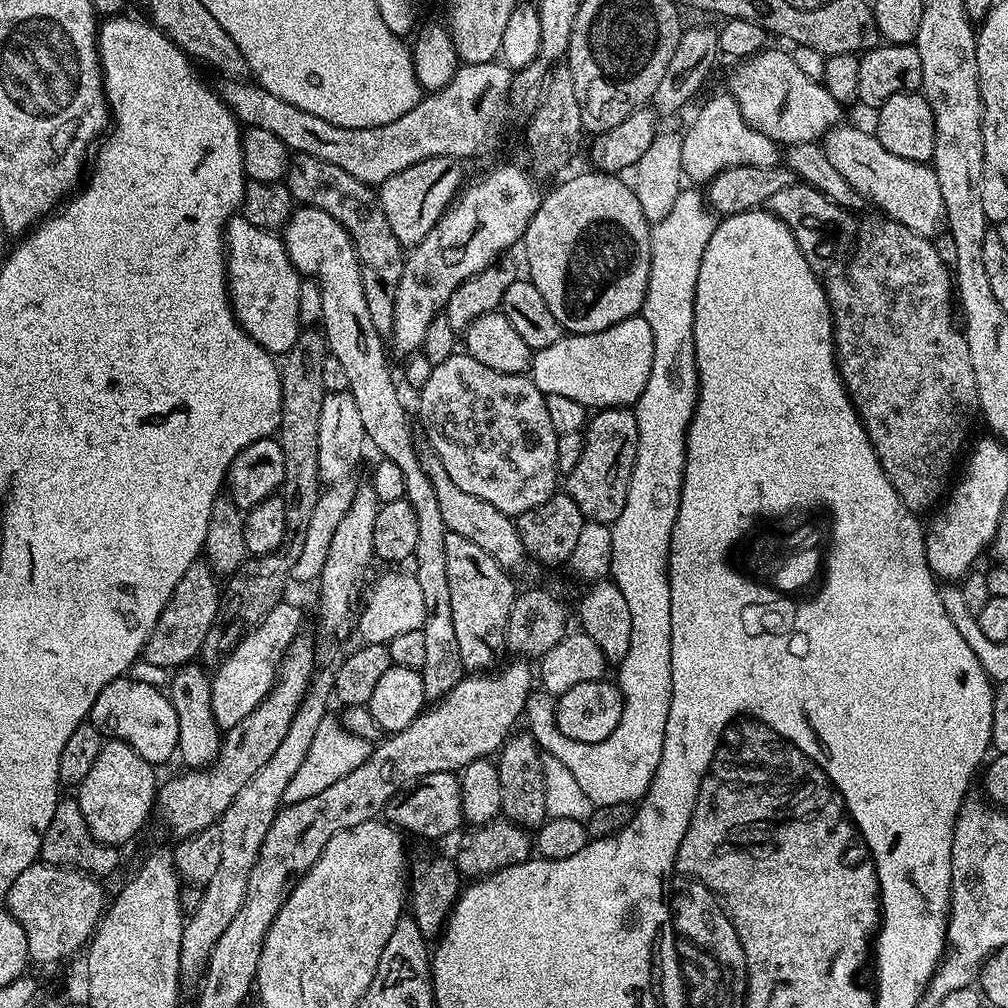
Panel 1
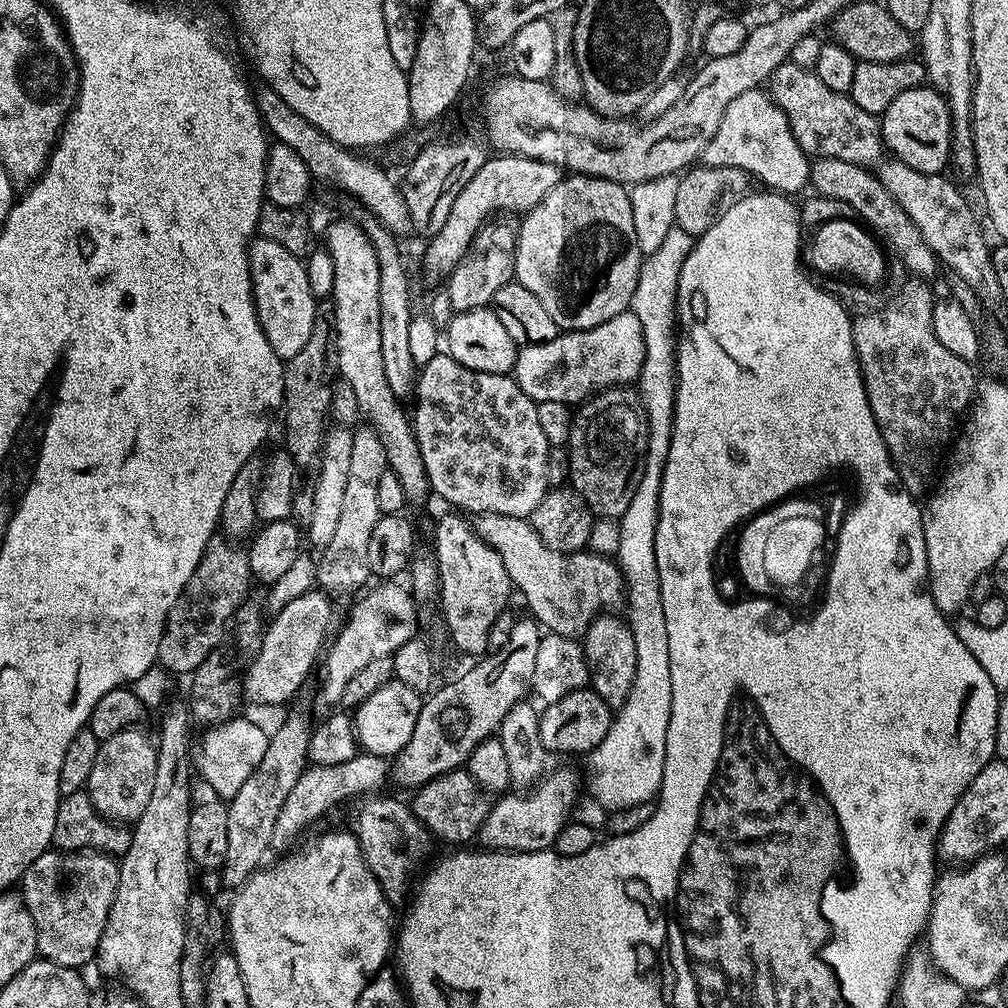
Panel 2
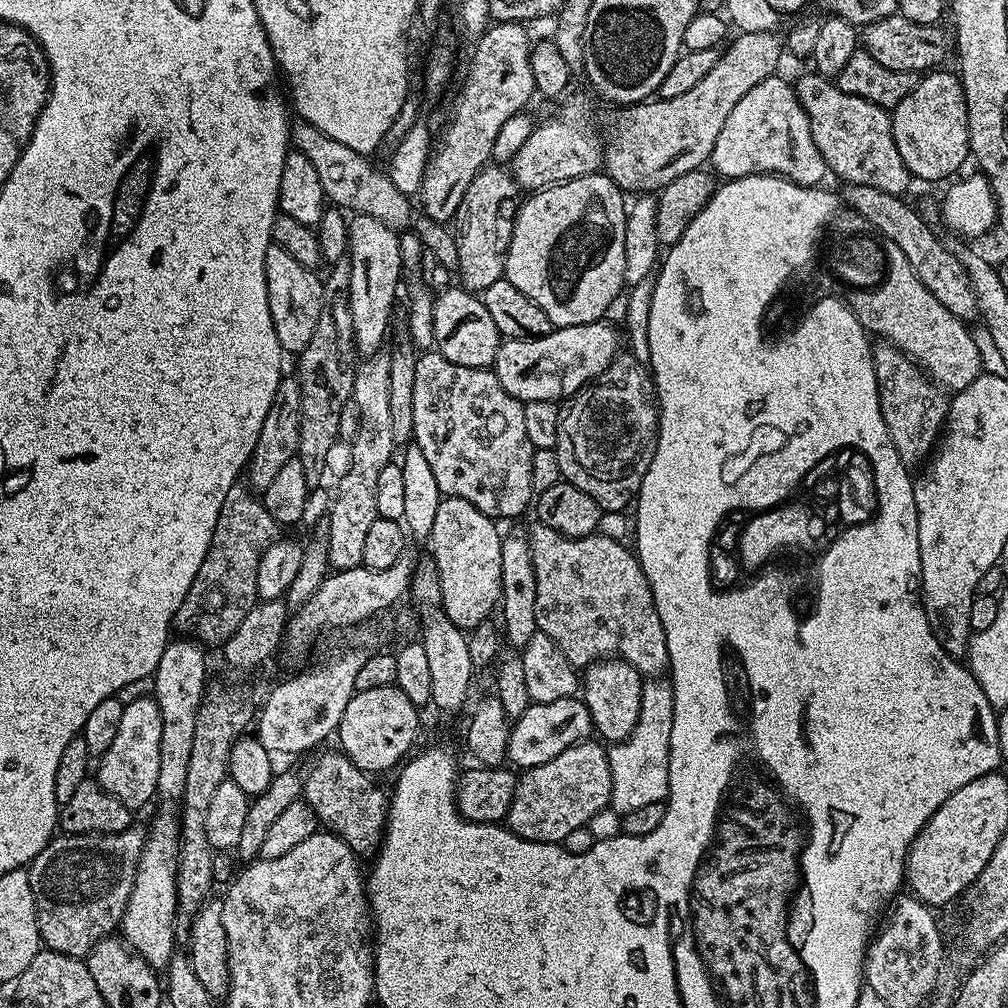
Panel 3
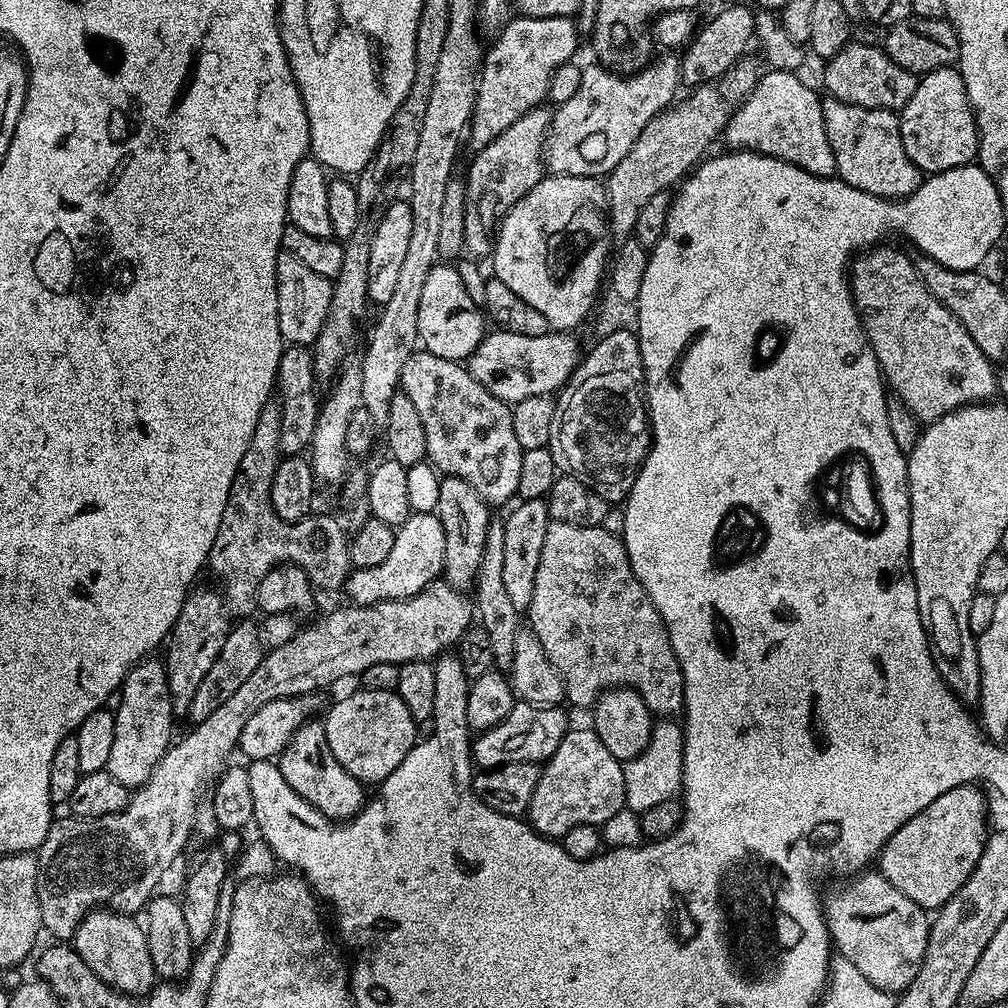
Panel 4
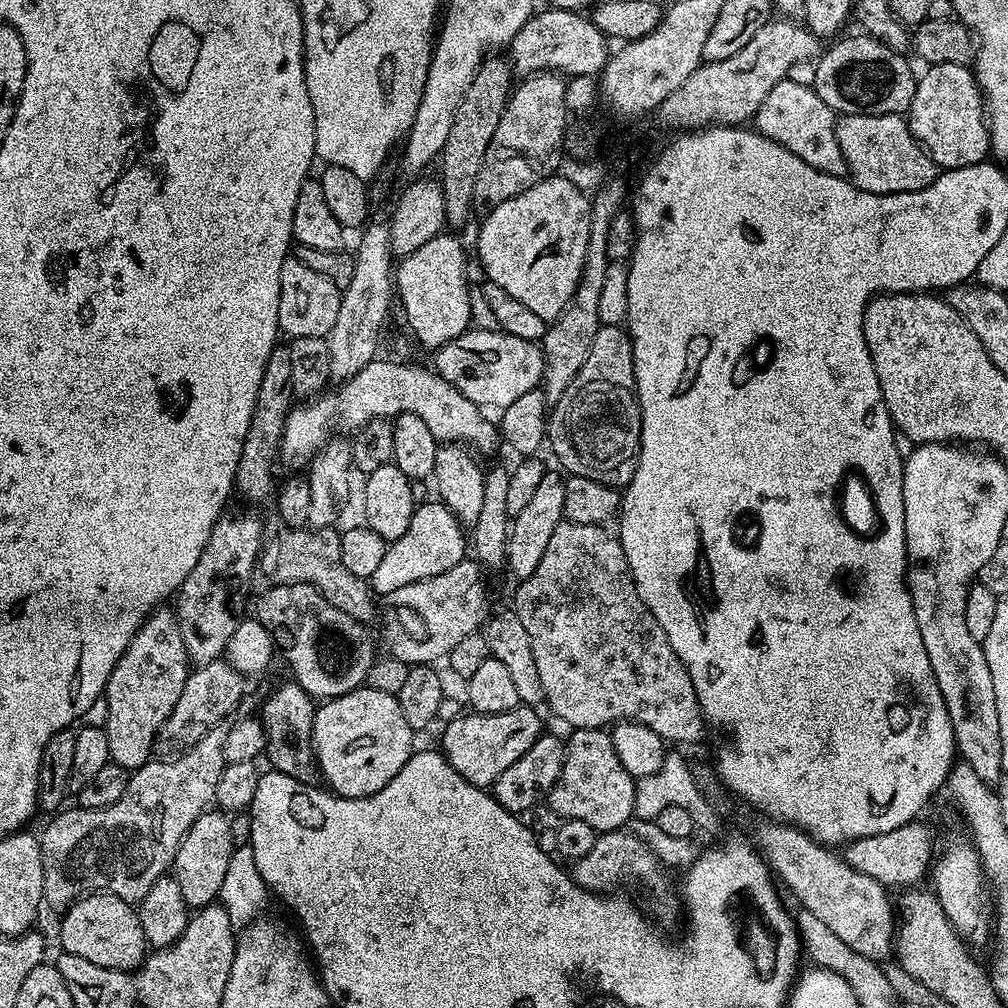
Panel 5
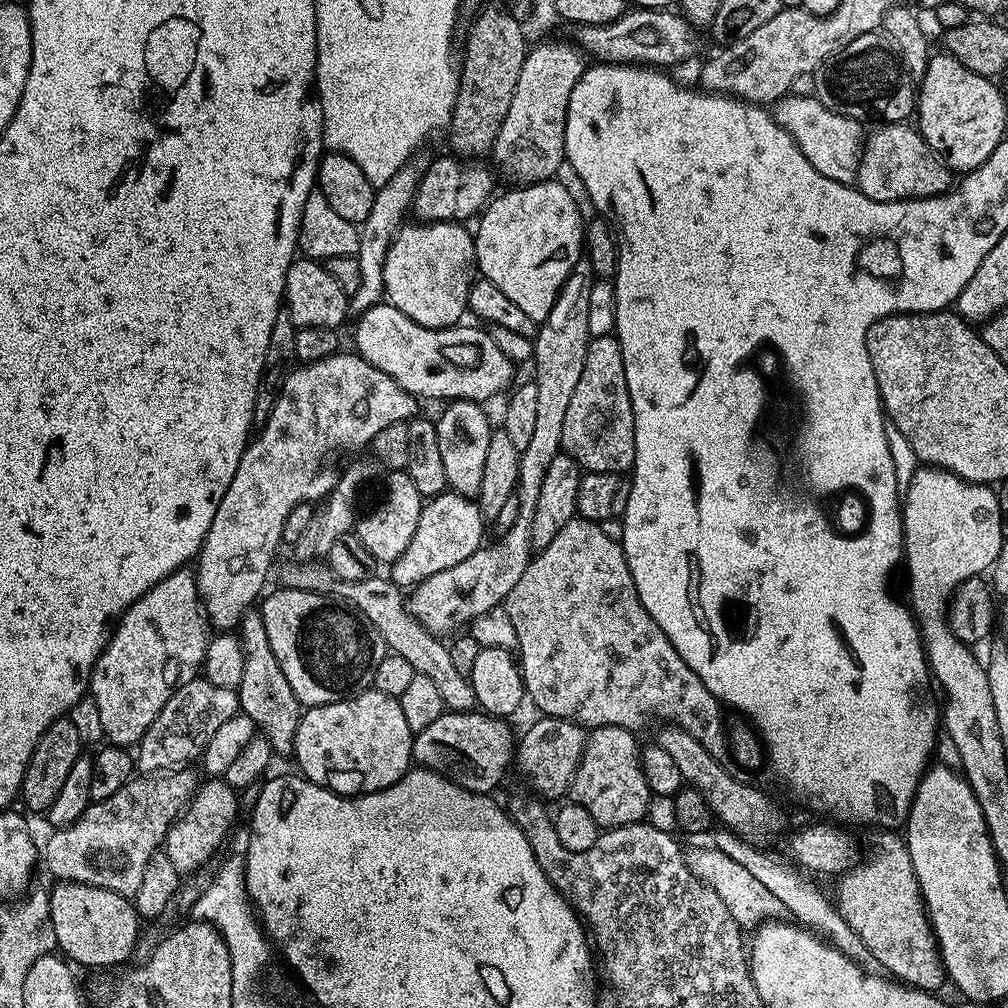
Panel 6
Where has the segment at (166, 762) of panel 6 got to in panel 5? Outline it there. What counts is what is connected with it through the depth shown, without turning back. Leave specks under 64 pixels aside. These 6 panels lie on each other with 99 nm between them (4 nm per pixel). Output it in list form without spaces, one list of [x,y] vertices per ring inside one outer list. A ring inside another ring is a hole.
[[[227,659],[211,660],[209,664],[199,665],[189,671],[186,686],[182,686],[182,694],[178,694],[178,703],[170,710],[170,718],[166,718],[164,727],[160,729],[159,739],[162,744],[172,750],[187,750],[196,745],[211,728],[225,723],[228,715],[240,704],[244,696],[245,677],[241,676]]]

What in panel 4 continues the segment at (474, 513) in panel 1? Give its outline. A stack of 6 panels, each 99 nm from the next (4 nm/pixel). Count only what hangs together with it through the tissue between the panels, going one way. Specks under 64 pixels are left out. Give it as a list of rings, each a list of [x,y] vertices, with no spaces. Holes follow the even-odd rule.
[[[549,519],[546,526],[546,539],[542,541],[542,562],[540,563],[540,574],[538,577],[538,595],[530,602],[526,609],[526,620],[530,623],[530,631],[542,642],[542,650],[546,650],[546,658],[554,666],[554,670],[562,678],[564,683],[564,695],[567,703],[577,704],[578,707],[587,709],[595,705],[596,699],[610,688],[632,688],[646,702],[646,706],[652,713],[660,718],[676,718],[684,711],[684,679],[678,658],[674,654],[674,646],[670,642],[670,634],[646,590],[638,582],[634,570],[630,566],[630,558],[626,554],[626,546],[623,539],[608,533],[604,527],[594,526],[570,526],[570,522],[558,522]]]

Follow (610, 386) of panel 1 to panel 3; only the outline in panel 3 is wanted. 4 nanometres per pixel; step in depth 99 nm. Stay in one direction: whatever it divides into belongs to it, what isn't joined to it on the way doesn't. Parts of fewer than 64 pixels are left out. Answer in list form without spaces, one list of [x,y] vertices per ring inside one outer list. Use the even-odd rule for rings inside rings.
[[[595,320],[582,326],[556,328],[550,334],[533,340],[505,339],[496,355],[494,371],[498,382],[514,398],[563,401],[571,398],[584,385],[601,376],[612,365],[612,359],[621,351],[622,336],[604,320]]]

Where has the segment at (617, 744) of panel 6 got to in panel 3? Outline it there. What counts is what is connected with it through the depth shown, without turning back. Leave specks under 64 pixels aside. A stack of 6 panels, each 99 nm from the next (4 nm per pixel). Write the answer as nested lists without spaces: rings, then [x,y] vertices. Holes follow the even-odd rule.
[[[589,738],[562,750],[558,758],[550,758],[550,762],[542,762],[542,766],[526,768],[519,773],[506,827],[530,842],[560,844],[566,834],[587,826],[598,810],[609,807],[611,803],[608,748]]]

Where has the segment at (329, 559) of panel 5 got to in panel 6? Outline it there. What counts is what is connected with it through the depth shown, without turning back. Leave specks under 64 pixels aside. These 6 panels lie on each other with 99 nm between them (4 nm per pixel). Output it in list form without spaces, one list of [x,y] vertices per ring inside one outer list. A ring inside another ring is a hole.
[[[288,562],[280,568],[280,576],[284,579],[281,581],[294,582],[294,587],[298,590],[339,598],[345,605],[361,613],[372,628],[382,634],[385,645],[391,651],[402,654],[402,658],[406,658],[406,662],[414,666],[418,676],[425,676],[435,682],[438,691],[442,693],[442,702],[447,711],[471,712],[477,707],[472,684],[466,676],[458,674],[454,661],[450,659],[448,644],[435,632],[426,630],[426,626],[422,626],[422,622],[412,616],[405,593],[392,579],[384,577],[383,580],[379,574],[373,574],[365,580],[346,582],[337,580],[335,574],[328,569],[327,563],[318,563]]]

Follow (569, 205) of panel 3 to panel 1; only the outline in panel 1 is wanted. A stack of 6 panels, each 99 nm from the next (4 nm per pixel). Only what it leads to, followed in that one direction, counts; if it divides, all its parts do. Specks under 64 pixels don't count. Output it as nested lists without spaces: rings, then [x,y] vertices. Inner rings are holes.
[[[587,170],[581,176],[572,176],[565,184],[560,184],[552,193],[545,195],[540,201],[538,210],[530,222],[522,241],[524,256],[528,259],[527,279],[532,281],[534,286],[538,286],[538,294],[546,298],[546,306],[550,306],[550,311],[554,313],[554,318],[564,327],[568,334],[590,334],[591,332],[601,332],[626,318],[637,315],[643,309],[646,298],[646,288],[650,278],[650,242],[652,241],[652,230],[646,218],[642,214],[642,206],[636,197],[635,187],[631,183],[623,184],[621,177],[616,174],[609,174],[599,170]]]

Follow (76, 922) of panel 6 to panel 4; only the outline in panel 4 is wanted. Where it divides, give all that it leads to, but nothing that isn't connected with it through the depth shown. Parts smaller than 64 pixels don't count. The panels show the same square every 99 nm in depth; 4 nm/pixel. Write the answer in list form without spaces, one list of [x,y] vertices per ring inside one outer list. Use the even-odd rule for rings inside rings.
[[[97,910],[86,914],[78,926],[76,935],[70,941],[77,954],[106,982],[118,992],[129,996],[146,996],[152,991],[158,977],[154,962],[150,958],[148,933],[139,919],[122,912]]]

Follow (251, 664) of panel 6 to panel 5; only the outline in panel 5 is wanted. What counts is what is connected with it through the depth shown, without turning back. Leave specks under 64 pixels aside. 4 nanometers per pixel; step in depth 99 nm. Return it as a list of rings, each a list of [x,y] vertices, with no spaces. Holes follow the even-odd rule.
[[[295,682],[280,684],[264,700],[258,719],[264,725],[263,755],[268,756],[271,771],[281,772],[296,780],[305,782],[317,775],[316,758],[312,750],[312,723],[316,713],[317,701]]]

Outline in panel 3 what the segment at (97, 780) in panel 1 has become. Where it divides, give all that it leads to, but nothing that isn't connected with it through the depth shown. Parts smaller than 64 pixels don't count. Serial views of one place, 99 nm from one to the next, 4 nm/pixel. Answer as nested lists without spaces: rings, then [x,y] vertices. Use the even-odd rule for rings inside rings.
[[[151,695],[138,698],[124,705],[117,734],[109,749],[99,757],[100,769],[95,769],[95,779],[122,802],[122,806],[133,810],[144,808],[157,795],[158,761],[162,751],[162,714]]]

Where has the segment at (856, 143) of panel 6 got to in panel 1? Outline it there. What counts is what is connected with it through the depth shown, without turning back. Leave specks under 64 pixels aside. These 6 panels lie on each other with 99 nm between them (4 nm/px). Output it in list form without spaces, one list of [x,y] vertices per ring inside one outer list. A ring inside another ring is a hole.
[[[730,94],[716,96],[705,102],[700,113],[692,120],[688,133],[682,136],[682,166],[684,175],[689,181],[712,179],[730,167],[746,166],[774,167],[778,145],[766,134],[751,128],[738,110],[738,102]]]

